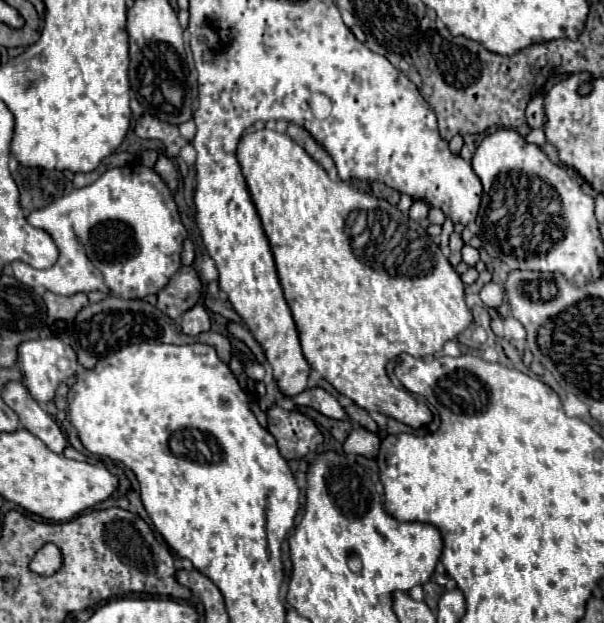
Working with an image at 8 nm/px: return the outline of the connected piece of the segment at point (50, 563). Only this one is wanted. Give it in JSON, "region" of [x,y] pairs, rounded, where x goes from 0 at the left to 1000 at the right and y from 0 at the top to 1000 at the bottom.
{"region":[[[73,873],[50,899],[50,915],[66,925],[86,925],[99,909],[103,909],[103,889],[89,873]]]}

